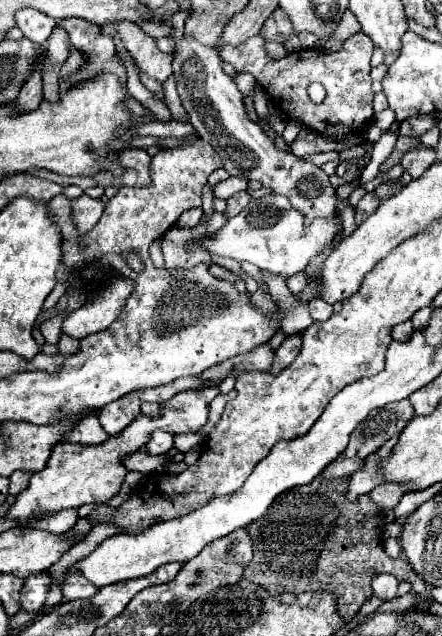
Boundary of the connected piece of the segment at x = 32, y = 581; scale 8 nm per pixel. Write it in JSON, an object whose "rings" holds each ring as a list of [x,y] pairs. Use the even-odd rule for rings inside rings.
{"rings":[[[46,572],[30,574],[20,590],[20,610],[40,612],[50,592],[50,576]]]}

